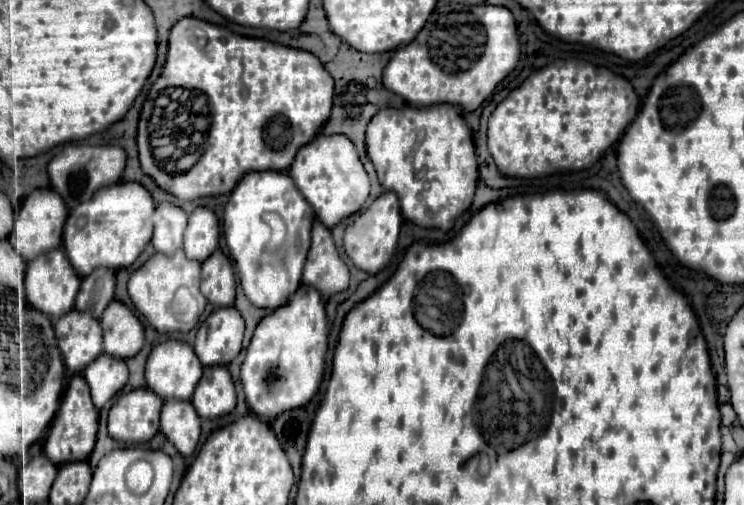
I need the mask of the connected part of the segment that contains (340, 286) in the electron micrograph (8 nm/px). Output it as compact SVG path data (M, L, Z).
M314 220L312 224L312 246L302 274L302 284L314 286L324 298L348 288L350 274L344 260L338 256L330 230Z

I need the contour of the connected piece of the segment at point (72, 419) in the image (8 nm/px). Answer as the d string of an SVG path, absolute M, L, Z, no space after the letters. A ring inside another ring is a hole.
M72 376L68 390L62 398L58 416L54 418L54 424L50 424L44 452L54 464L64 464L64 462L72 462L72 460L86 460L94 448L96 432L98 432L98 410L94 408L94 402L90 400L90 388L82 376Z

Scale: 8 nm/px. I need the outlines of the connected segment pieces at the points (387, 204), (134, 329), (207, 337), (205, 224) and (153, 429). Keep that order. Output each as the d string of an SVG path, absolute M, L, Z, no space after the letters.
M386 190L386 192L382 192L382 196L378 196L370 204L370 208L366 208L364 212L354 212L350 218L352 218L352 222L346 226L346 232L344 232L346 254L350 256L350 260L354 262L356 268L376 274L390 262L390 258L396 250L398 232L400 232L400 224L402 224L398 196L394 196L394 192L390 192L390 190Z
M112 300L100 318L104 330L104 352L116 358L130 358L144 346L144 326L122 302Z
M230 306L230 308L216 308L198 328L194 352L202 360L204 366L228 366L242 348L242 336L244 336L244 318L242 314Z
M198 206L188 216L188 228L184 234L186 256L202 262L218 248L218 240L220 240L220 224L216 214L206 206Z
M134 388L130 392L122 392L108 412L108 432L112 438L122 442L148 442L158 430L158 416L162 408L162 398L154 396L150 388Z

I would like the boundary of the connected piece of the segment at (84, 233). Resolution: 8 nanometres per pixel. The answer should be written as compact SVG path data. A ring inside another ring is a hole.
M116 182L98 188L90 200L72 208L64 226L64 248L70 264L80 276L90 274L98 266L112 270L130 266L152 238L148 218L154 212L154 198L138 182Z

